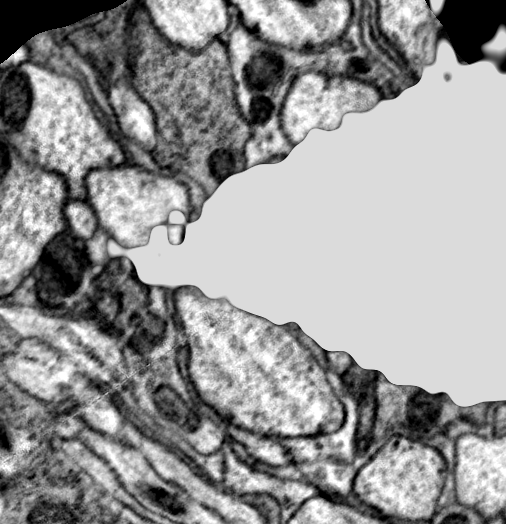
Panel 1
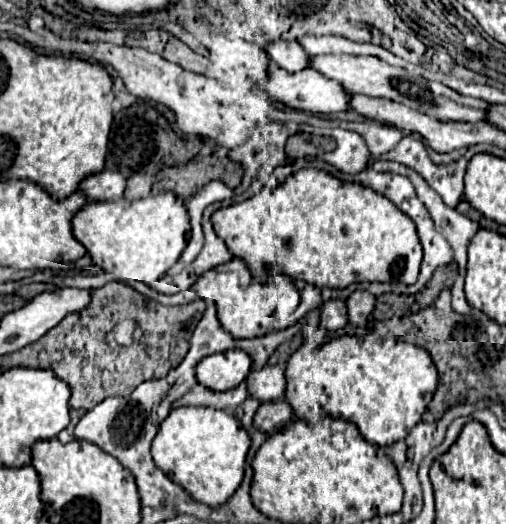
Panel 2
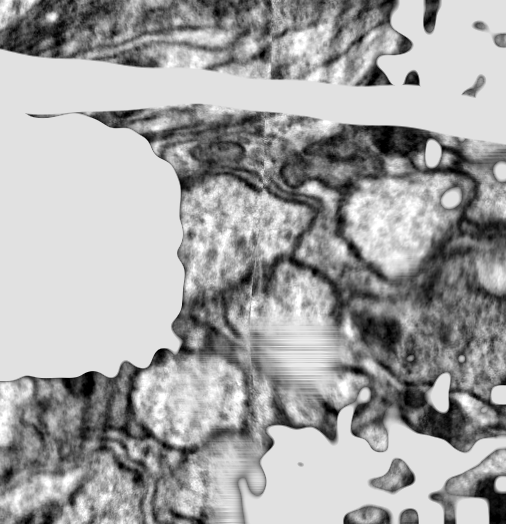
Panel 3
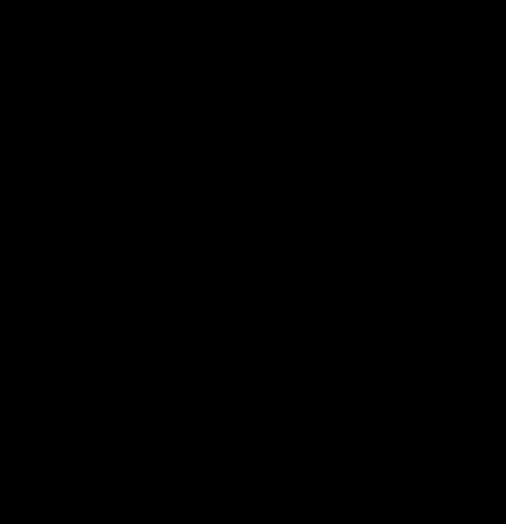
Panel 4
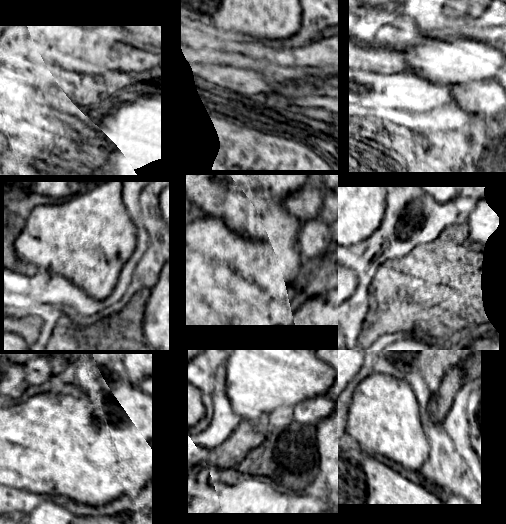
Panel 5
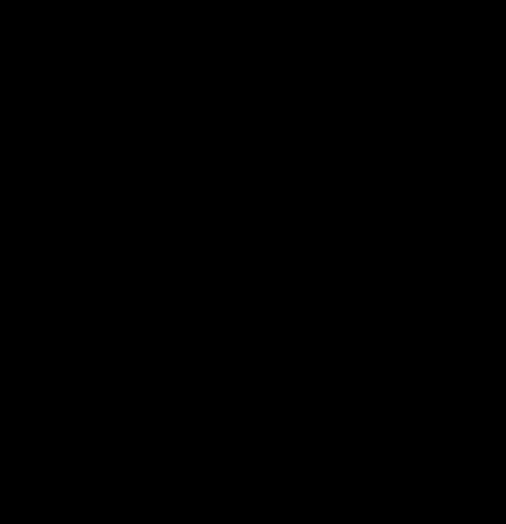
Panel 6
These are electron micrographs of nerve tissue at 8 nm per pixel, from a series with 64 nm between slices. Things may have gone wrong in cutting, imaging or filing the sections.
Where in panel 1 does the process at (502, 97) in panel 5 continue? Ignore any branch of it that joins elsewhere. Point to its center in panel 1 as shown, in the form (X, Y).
(66, 425)

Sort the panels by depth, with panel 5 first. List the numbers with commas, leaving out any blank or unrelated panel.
5, 2, 3, 1

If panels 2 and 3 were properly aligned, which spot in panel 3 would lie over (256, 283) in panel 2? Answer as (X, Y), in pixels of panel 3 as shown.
(269, 292)

